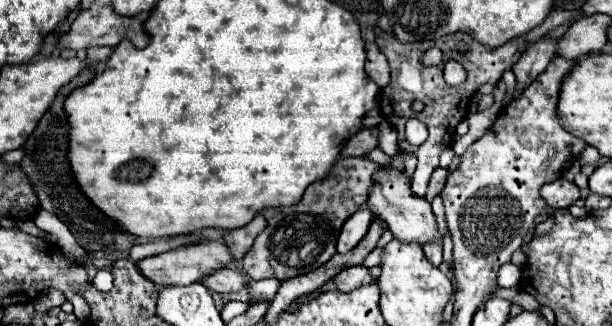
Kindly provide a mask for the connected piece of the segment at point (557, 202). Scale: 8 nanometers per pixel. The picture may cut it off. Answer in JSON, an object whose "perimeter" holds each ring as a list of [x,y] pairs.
{"perimeter":[[[558,178],[554,182],[548,182],[542,188],[542,198],[548,202],[550,208],[560,210],[560,208],[572,206],[580,198],[580,190],[578,190],[578,186],[572,180]]]}

